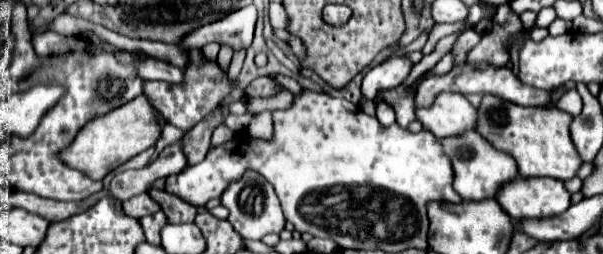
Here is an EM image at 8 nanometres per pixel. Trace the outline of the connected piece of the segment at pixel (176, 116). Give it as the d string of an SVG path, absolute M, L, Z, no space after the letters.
M191 50L187 52L187 56L189 56L189 60L187 60L187 66L183 68L183 82L169 84L169 82L153 82L153 80L149 80L149 82L143 84L143 94L155 106L155 110L161 112L165 122L181 128L183 132L191 130L205 116L209 116L213 110L217 110L221 100L225 96L229 96L231 90L235 88L235 80L231 80L229 74L225 70L221 70L217 60L207 60L203 56L203 52L199 56L199 60L195 60L191 56Z

